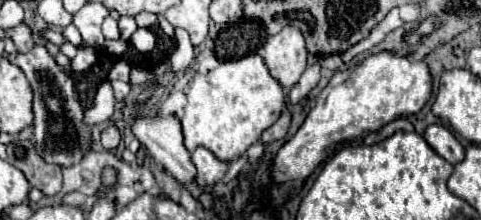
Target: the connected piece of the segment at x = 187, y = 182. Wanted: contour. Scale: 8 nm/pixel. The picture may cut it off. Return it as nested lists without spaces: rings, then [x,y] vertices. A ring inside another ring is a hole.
[[[174,115],[140,117],[132,125],[132,133],[142,145],[146,145],[156,163],[166,167],[178,179],[178,183],[182,183],[186,189],[194,185],[196,171],[190,161],[190,153],[182,143],[180,121]]]

